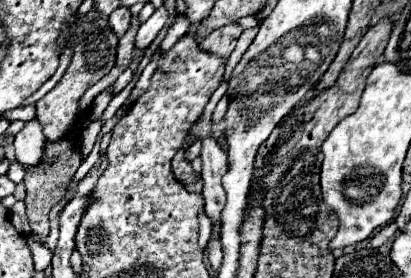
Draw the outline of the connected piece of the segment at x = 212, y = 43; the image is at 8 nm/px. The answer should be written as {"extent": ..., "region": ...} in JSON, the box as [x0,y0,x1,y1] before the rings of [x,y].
{"extent":[200,24,242,58],"region":[[[226,24],[224,28],[214,30],[212,34],[208,34],[200,42],[200,48],[204,52],[212,52],[216,56],[228,58],[232,54],[232,50],[236,48],[236,42],[238,42],[240,34],[242,34],[242,28],[238,24]]]}

